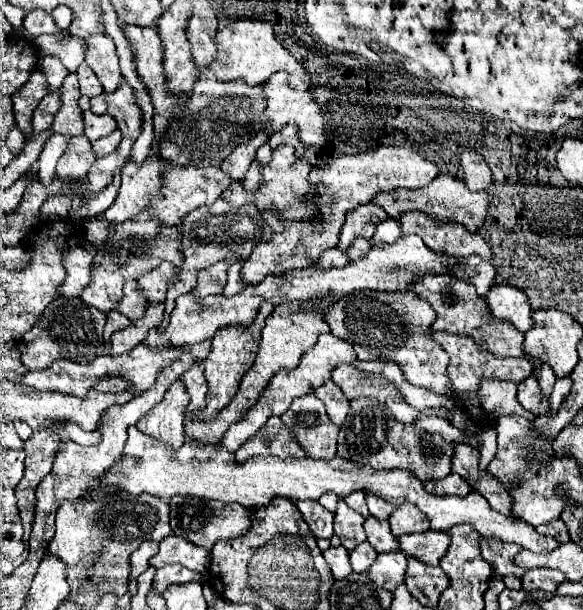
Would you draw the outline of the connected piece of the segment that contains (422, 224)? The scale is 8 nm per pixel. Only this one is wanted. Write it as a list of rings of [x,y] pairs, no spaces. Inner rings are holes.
[[[406,212],[400,216],[402,234],[418,234],[428,248],[438,254],[448,256],[472,256],[478,254],[484,260],[490,260],[492,248],[480,234],[468,232],[460,224],[438,222],[422,212]]]

